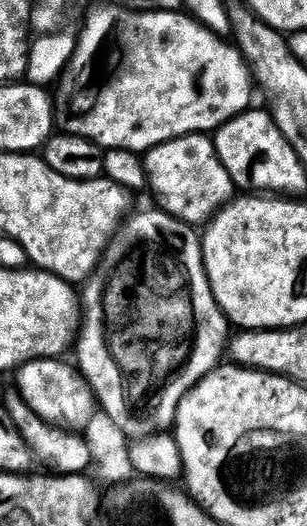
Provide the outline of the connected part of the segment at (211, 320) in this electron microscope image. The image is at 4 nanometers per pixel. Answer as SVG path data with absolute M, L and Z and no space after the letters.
M205 261L200 262L200 271L196 271L196 275L192 275L193 287L196 287L196 302L197 302L197 315L200 315L200 332L199 340L194 345L191 355L187 362L181 367L180 371L176 373L159 392L161 393L158 403L152 413L151 427L155 432L162 433L169 430L176 422L177 409L184 400L186 393L194 388L209 375L210 372L215 371L221 364L222 353L226 351L227 343L230 339L228 330L230 324L228 318L221 307L218 305L214 297L212 286L209 283L208 274L205 272Z

